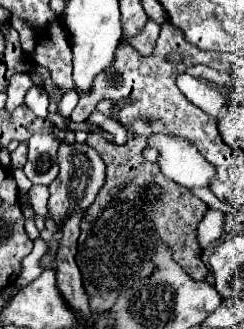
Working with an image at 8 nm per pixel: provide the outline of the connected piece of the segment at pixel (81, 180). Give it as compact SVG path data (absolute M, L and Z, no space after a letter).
M60 144L58 150L58 160L60 160L60 174L58 178L48 186L50 188L50 200L48 200L48 212L50 218L56 222L58 230L64 224L64 220L74 214L76 210L86 210L96 194L100 192L100 188L104 186L104 176L106 176L106 166L102 162L102 158L98 156L96 150L92 150L88 144Z

